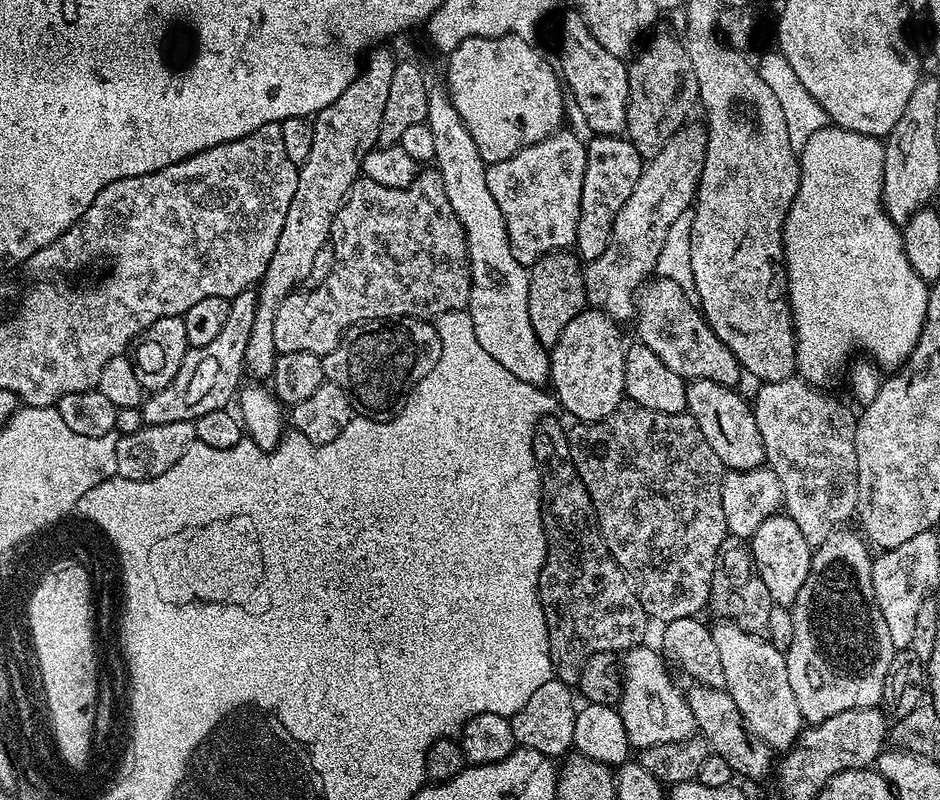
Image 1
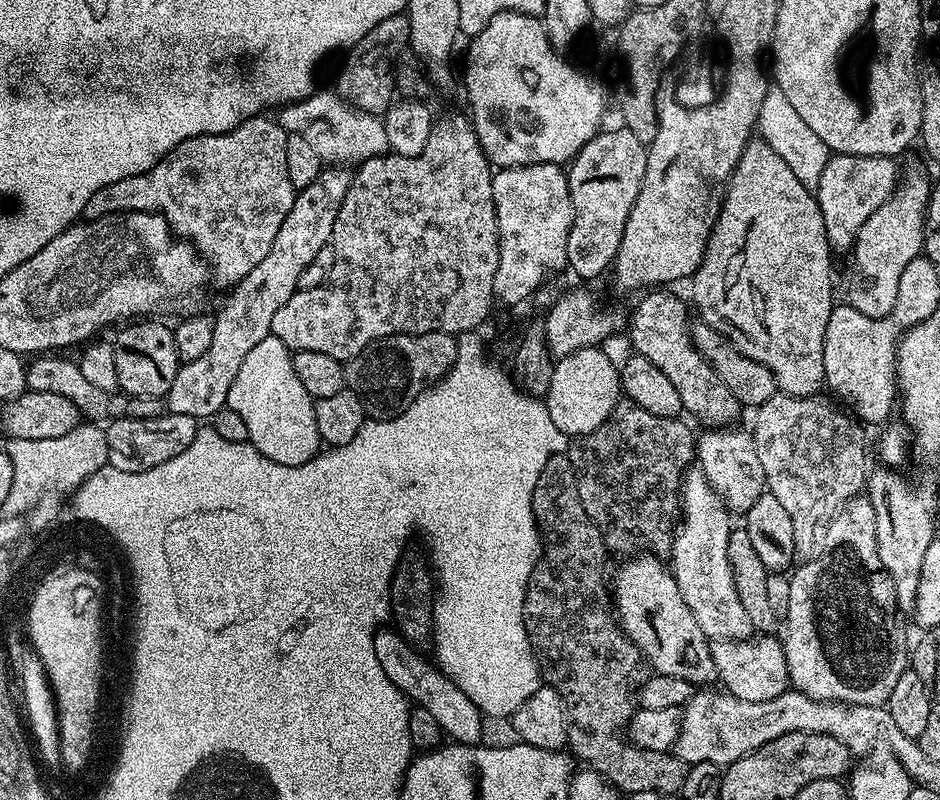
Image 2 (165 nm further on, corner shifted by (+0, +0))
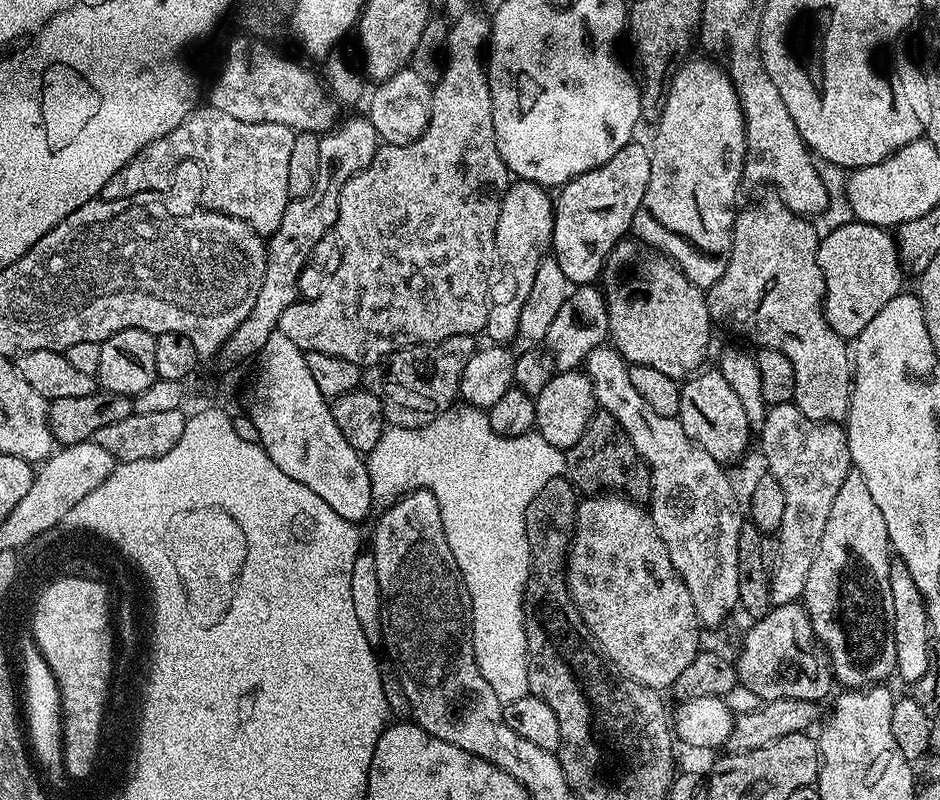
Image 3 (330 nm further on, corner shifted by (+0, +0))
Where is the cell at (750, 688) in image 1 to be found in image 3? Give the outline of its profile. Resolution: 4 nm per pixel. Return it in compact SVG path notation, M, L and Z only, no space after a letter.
M601 346L589 353L586 359L586 375L590 378L592 389L596 395L596 403L603 411L609 412L622 426L622 430L632 439L640 459L648 465L652 472L652 498L650 511L652 521L662 534L662 542L666 542L666 550L670 554L670 562L674 562L674 570L686 582L686 590L694 601L696 617L705 629L716 628L732 611L737 611L738 598L738 534L746 523L742 511L742 500L736 497L732 484L728 481L725 465L719 464L702 446L698 446L682 430L679 419L675 416L654 414L650 405L644 401L638 390L630 386L629 365L623 356L612 346Z

